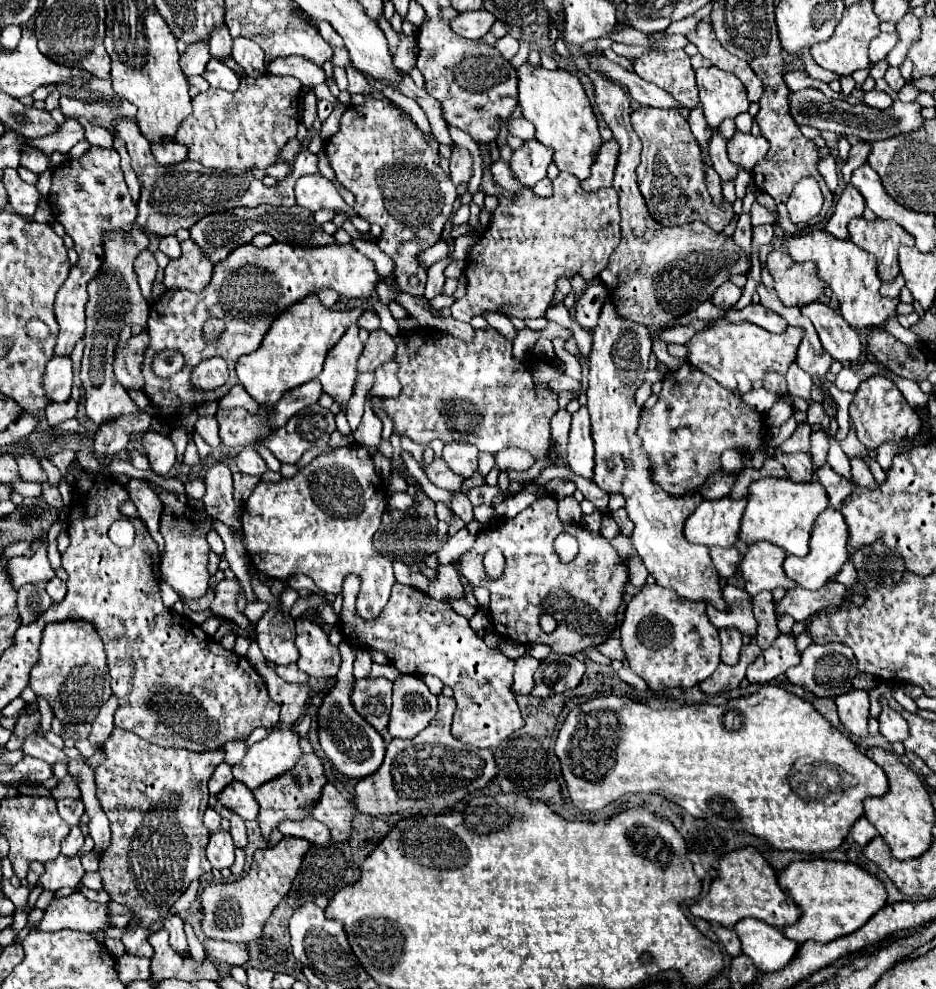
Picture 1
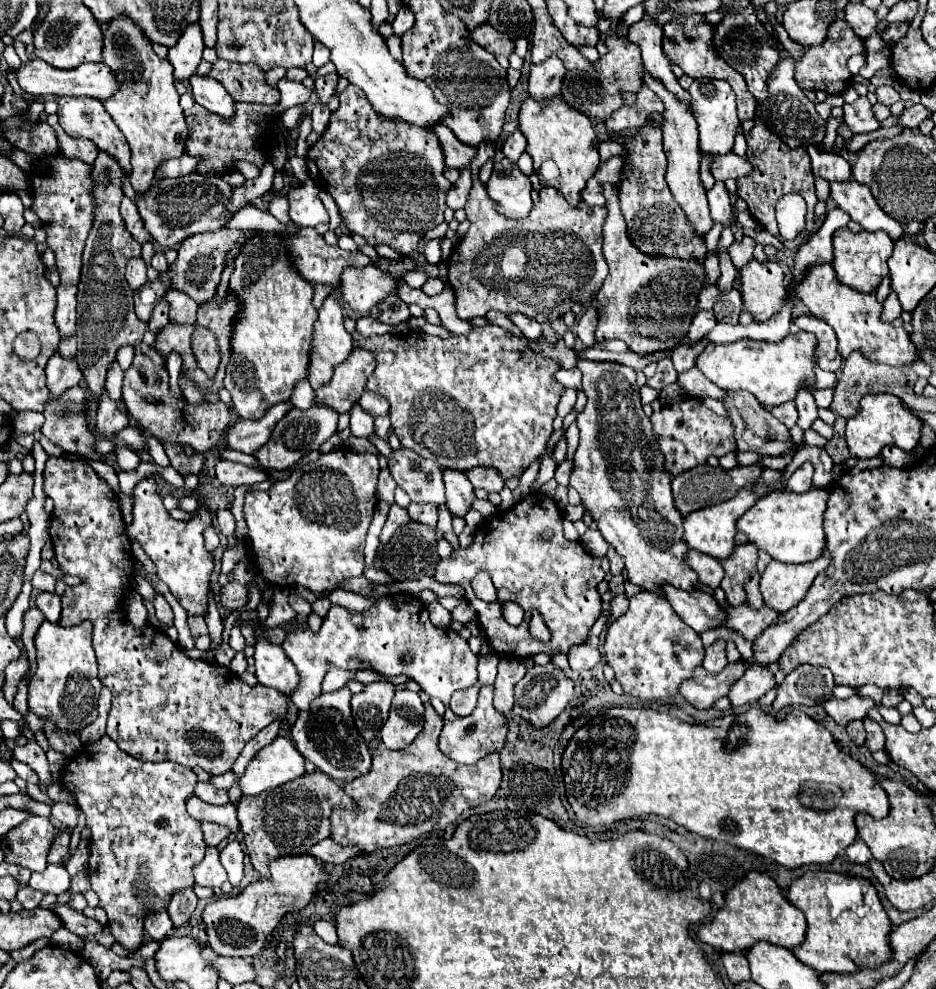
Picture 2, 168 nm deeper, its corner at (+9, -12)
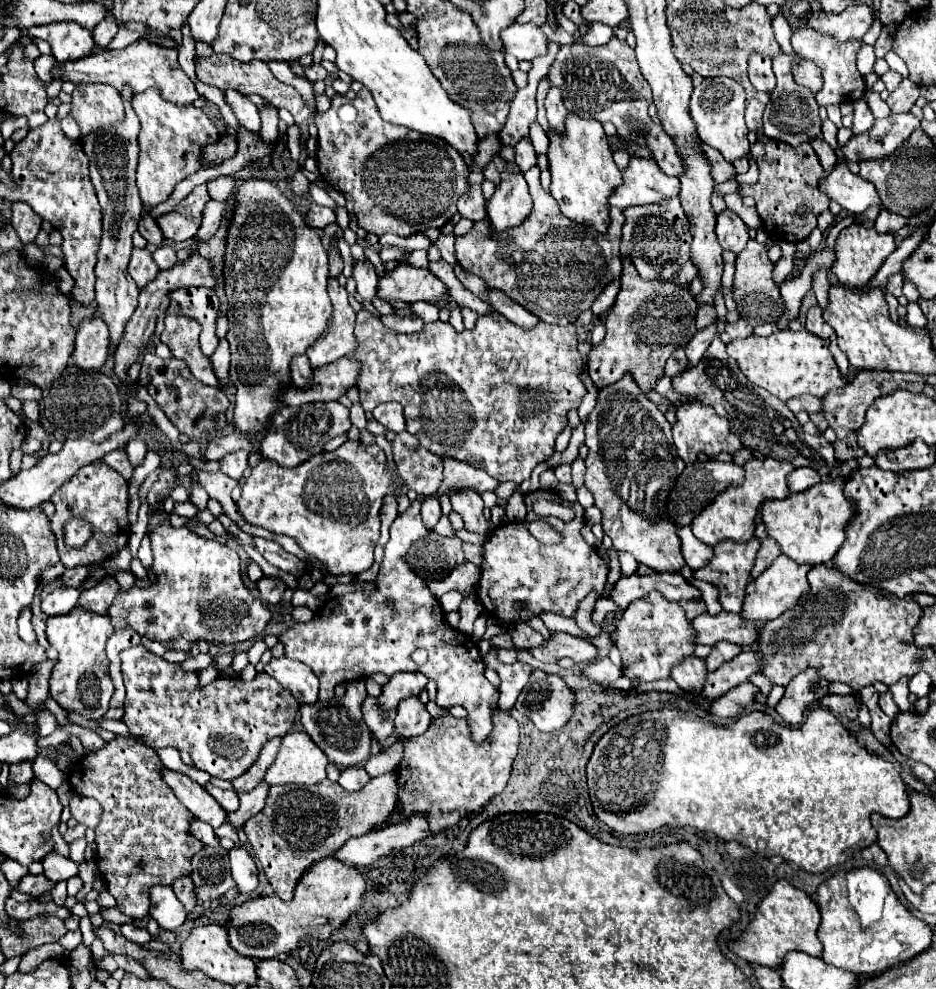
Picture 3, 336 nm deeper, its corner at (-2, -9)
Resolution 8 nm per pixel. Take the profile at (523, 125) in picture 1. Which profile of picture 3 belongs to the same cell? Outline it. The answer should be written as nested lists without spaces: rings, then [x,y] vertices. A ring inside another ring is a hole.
[[[523,138],[523,140],[515,146],[515,162],[517,162],[517,166],[519,166],[523,172],[537,164],[537,154],[535,154],[533,144],[531,144],[529,138]]]

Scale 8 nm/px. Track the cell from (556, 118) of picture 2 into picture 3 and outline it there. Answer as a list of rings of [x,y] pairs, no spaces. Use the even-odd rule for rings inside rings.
[[[575,114],[567,116],[565,138],[549,132],[549,170],[551,170],[551,196],[557,200],[559,210],[571,218],[573,222],[595,228],[599,234],[605,234],[611,218],[609,218],[609,196],[615,188],[623,184],[621,170],[613,162],[613,152],[609,148],[609,140],[605,130],[595,120],[583,120]]]

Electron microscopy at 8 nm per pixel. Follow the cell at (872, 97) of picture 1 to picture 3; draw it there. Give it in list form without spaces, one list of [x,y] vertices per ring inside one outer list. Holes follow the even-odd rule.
[[[859,100],[859,102],[855,102],[853,104],[853,116],[855,116],[855,120],[853,120],[853,134],[861,134],[863,130],[867,130],[867,128],[871,128],[871,122],[875,122],[875,118],[873,118],[873,114],[871,114],[871,110],[869,110],[869,106],[865,104],[865,100]]]

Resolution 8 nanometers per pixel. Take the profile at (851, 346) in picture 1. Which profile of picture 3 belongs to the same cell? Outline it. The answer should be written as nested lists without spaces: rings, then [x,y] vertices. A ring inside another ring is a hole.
[[[811,306],[807,310],[807,326],[805,326],[811,334],[827,340],[833,334],[833,328],[823,320],[823,310],[819,306]]]

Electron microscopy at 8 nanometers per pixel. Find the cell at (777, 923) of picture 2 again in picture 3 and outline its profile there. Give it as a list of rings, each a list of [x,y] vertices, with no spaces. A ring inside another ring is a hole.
[[[781,880],[759,904],[759,910],[755,912],[755,918],[751,920],[743,936],[729,942],[729,948],[743,960],[751,964],[767,966],[767,968],[779,968],[783,964],[785,954],[793,950],[819,958],[823,954],[823,946],[817,938],[819,920],[821,920],[821,914],[815,900],[809,898],[803,890],[797,890],[789,882]]]

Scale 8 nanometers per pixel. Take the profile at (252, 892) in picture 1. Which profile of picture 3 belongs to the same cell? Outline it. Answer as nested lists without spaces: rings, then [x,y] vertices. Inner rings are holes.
[[[333,856],[325,858],[323,862],[311,866],[311,870],[299,880],[295,898],[291,902],[283,902],[271,894],[235,904],[231,910],[229,942],[239,954],[257,960],[289,954],[307,938],[327,942],[333,932],[337,932],[351,916],[359,912],[365,890],[367,884],[357,868],[337,862]]]

